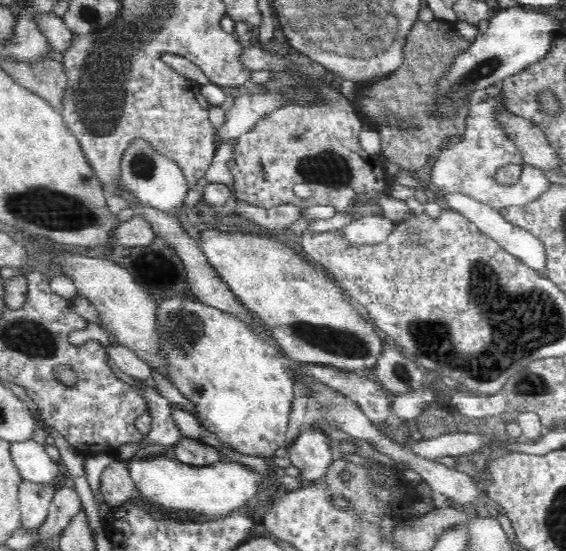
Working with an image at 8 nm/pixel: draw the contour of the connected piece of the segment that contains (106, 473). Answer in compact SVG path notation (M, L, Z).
M115 456L103 471L100 478L100 492L109 506L123 505L131 499L132 494L138 492L124 460Z

